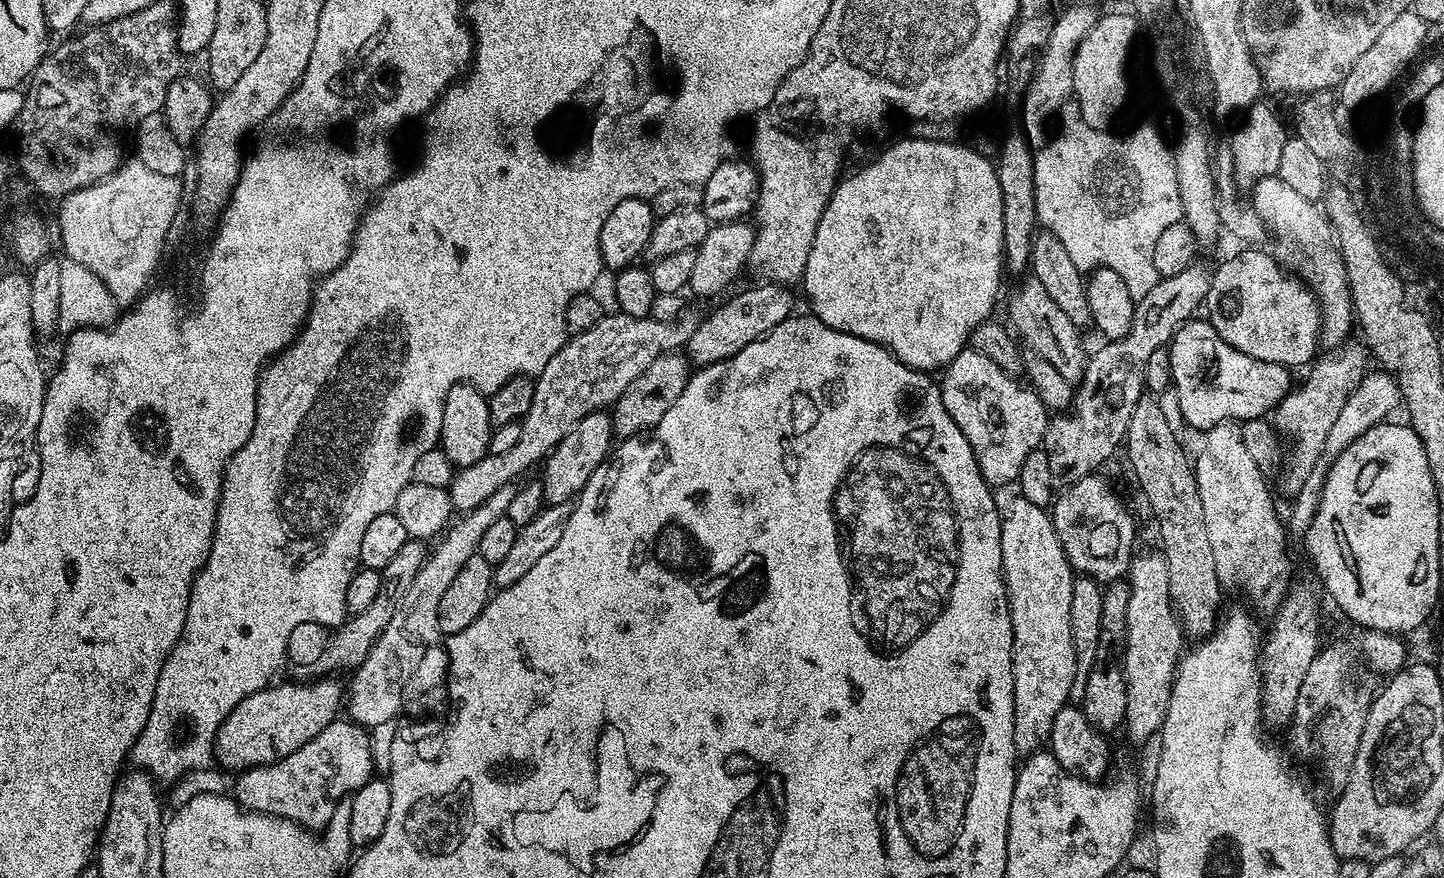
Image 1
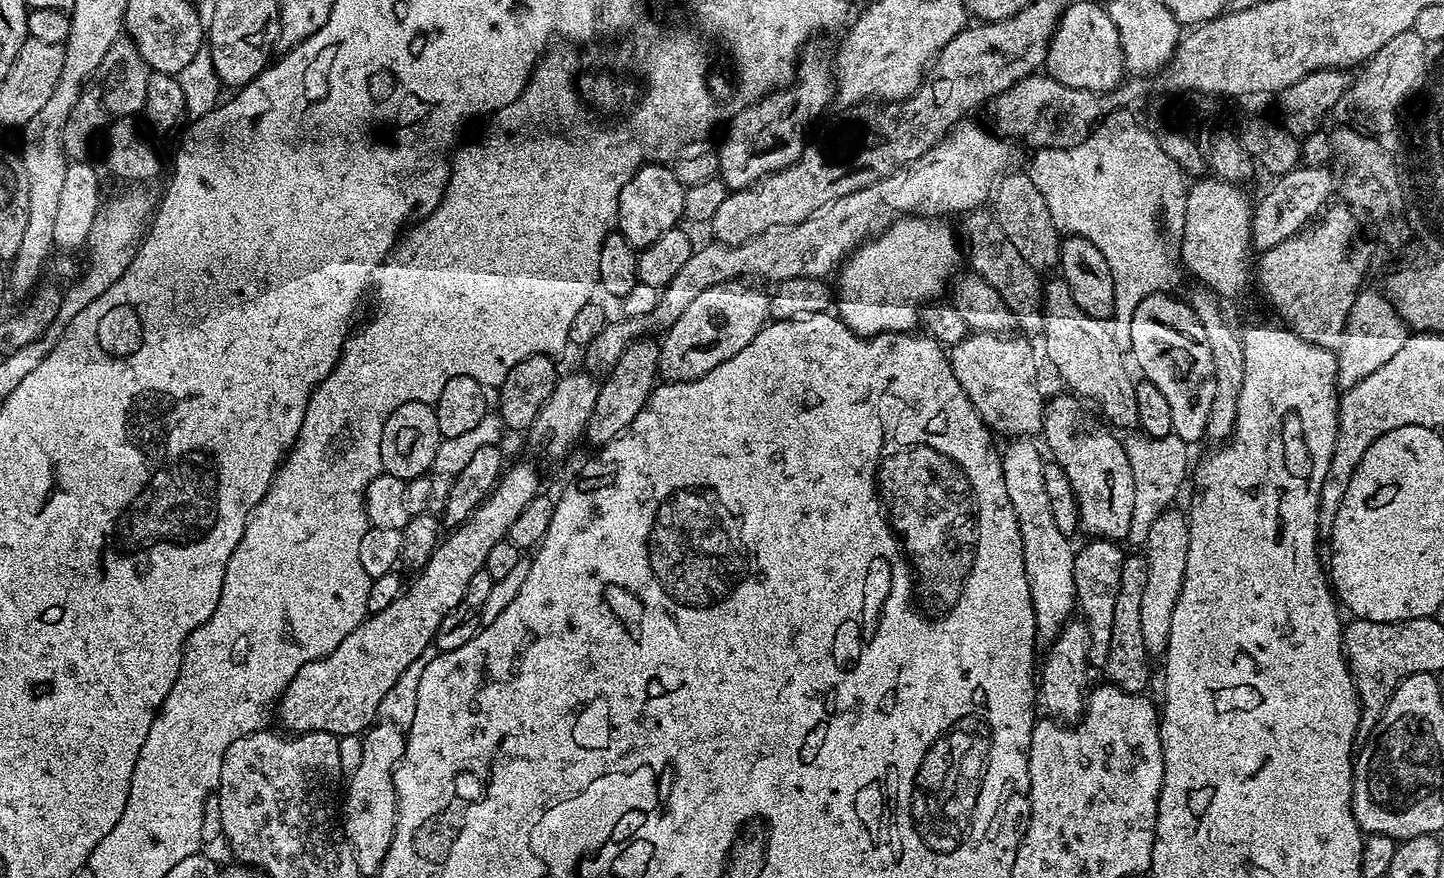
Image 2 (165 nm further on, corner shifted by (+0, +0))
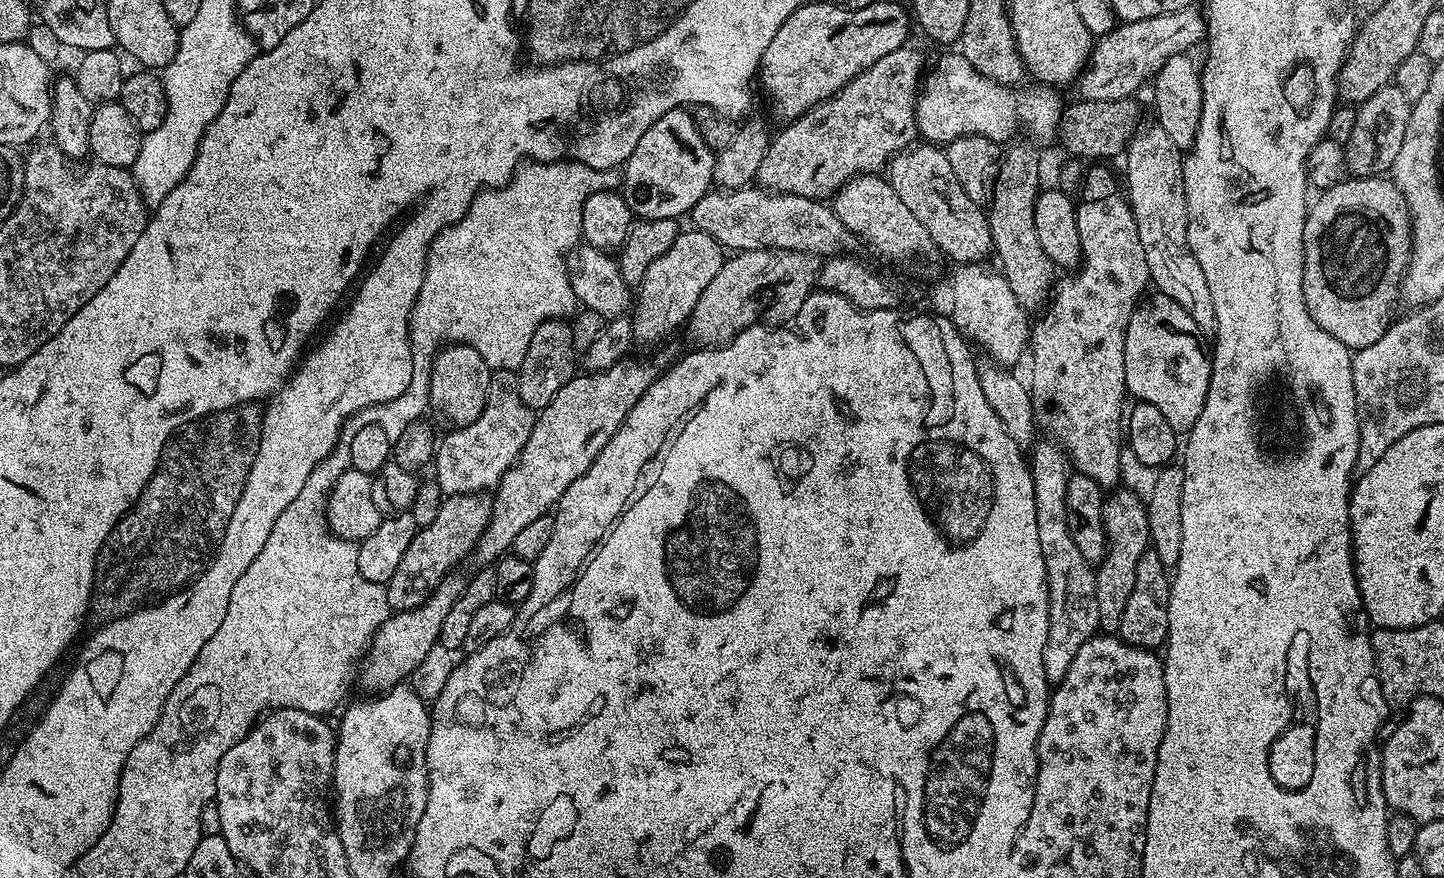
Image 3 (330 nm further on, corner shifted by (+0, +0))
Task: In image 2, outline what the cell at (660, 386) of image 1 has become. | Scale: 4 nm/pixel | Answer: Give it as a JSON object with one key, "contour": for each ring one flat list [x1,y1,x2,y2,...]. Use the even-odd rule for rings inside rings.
{"contour":[[739,279,731,280,728,284,710,286,710,290,702,290,702,294,698,294,698,298,690,302,682,318,678,318,678,322,674,322,674,326,670,326,659,341,660,353,656,367,659,379,664,382,697,380,710,374,714,366,722,366,726,358,734,358,734,354,738,354,738,350,745,348,749,342,754,342,754,338,770,320,769,293,767,291,764,293,762,289,755,286,760,287,755,283]]}

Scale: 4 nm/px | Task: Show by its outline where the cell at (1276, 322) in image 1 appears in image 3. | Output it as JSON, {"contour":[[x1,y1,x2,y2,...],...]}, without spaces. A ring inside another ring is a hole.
{"contour":[[1383,175,1358,176,1345,178,1340,183,1327,189,1320,201,1313,203,1308,210,1306,226,1304,227,1304,273,1302,274,1302,294,1306,298,1306,310,1310,310,1310,318,1326,330,1326,334,1334,334,1338,342,1345,344,1349,350,1374,346,1378,338,1388,329,1393,319,1392,307,1400,300,1400,284,1404,280,1404,271,1408,269,1408,259,1412,256,1412,215,1408,212,1408,203,1404,195,1398,190,1398,186,1390,178]]}

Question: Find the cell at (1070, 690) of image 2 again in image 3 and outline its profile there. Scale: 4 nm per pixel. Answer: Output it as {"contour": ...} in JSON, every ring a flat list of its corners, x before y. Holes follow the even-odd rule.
{"contour":[[1040,438,1031,445,1030,467,1034,482,1034,498,1038,510,1038,543,1042,546,1042,562,1046,562,1050,626,1046,646,1042,650,1042,666,1049,685,1055,686,1066,678,1070,662,1078,649,1100,628,1098,594,1096,593,1096,568,1078,551,1070,526,1066,526,1066,486,1074,471,1068,453,1048,438],[1044,439,1044,440,1043,440]]}

